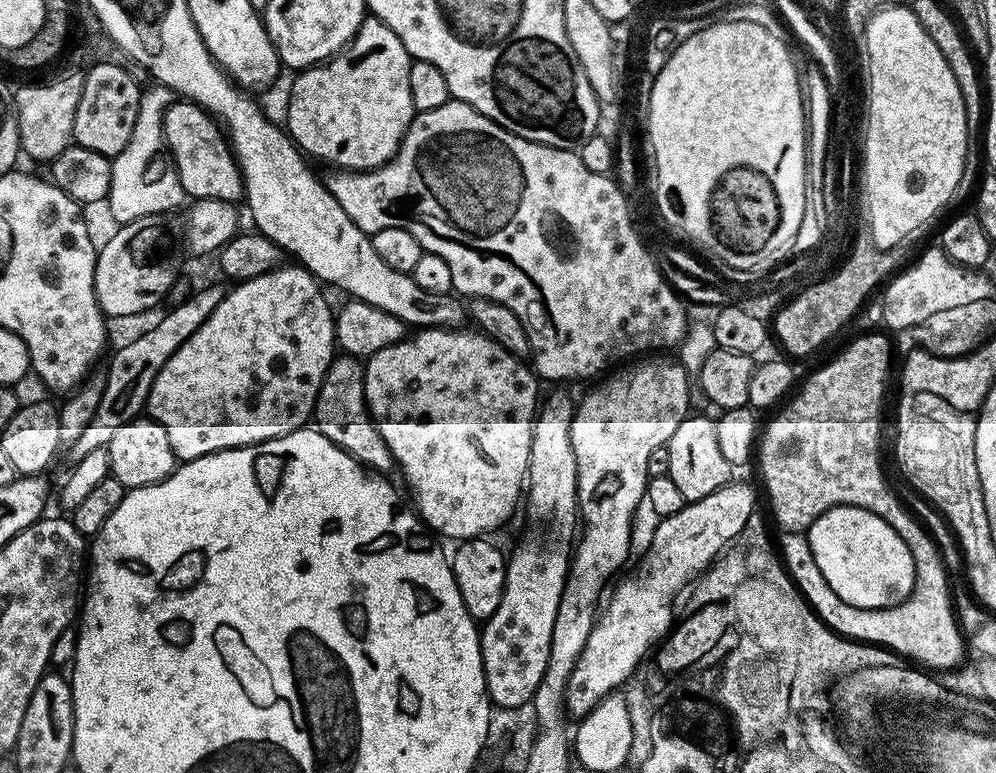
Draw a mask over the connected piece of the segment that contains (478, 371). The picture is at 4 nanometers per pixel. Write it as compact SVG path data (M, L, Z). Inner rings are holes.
M422 328L415 334L400 340L396 344L378 350L373 356L367 357L364 364L364 385L366 386L366 402L368 411L372 413L372 420L376 424L378 434L390 446L390 454L396 459L398 472L404 475L408 488L412 491L411 503L421 520L437 537L445 536L451 542L463 542L487 537L488 532L500 528L512 516L516 503L521 503L522 493L528 479L528 463L532 449L532 425L538 412L536 404L537 377L533 369L524 365L525 361L519 356L510 354L500 344L493 342L489 336L479 331L464 332L460 328Z

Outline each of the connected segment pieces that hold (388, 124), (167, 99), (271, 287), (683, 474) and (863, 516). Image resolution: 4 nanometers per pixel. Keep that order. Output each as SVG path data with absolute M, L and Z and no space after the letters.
M365 18L358 34L341 55L315 68L305 68L297 75L300 77L288 92L288 135L301 152L336 164L332 166L337 169L366 172L369 168L381 168L400 149L414 115L410 98L412 62L406 46L402 46L398 34L394 34L390 26L375 18Z
M163 86L151 87L141 91L138 122L134 122L130 142L126 142L126 146L112 160L112 185L106 207L112 211L117 225L129 224L143 216L160 216L186 200L176 165L172 163L164 142L164 111L174 103L174 93Z
M303 266L295 267L278 267L258 278L239 281L233 287L236 288L233 292L231 290L225 291L222 302L218 302L214 314L210 314L210 318L206 318L206 322L202 322L200 329L190 338L186 338L186 342L182 342L178 346L178 350L166 362L166 366L162 366L162 370L158 370L158 374L150 386L146 412L151 419L156 420L166 430L166 438L170 438L170 446L177 461L183 462L194 458L202 458L206 454L214 454L227 448L261 444L303 428L313 419L316 411L316 399L320 393L324 375L334 359L332 348L337 347L336 321L334 319L334 308L328 305L327 298L320 293L321 285L316 277Z
M689 414L674 430L668 439L668 474L667 476L682 490L682 498L686 502L706 498L706 494L714 494L724 484L733 479L733 465L726 462L722 449L718 446L718 430L716 420L708 416Z
M854 506L826 508L808 528L806 535L810 550L814 554L814 562L818 562L818 570L822 570L822 578L830 582L833 594L850 606L893 608L911 594L916 577L912 552L906 546L906 542L902 542L900 535L882 518L878 518L878 514Z

